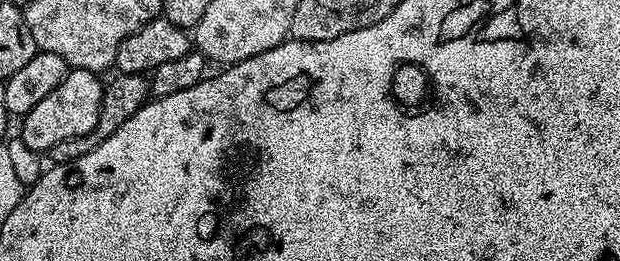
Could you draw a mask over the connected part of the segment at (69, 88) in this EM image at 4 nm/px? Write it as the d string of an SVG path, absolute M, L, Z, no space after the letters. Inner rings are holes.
M68 69L65 80L40 100L30 112L22 115L23 127L17 130L18 137L30 149L38 152L49 152L57 144L65 140L80 138L91 134L97 124L97 116L101 112L104 83L99 82L100 75L94 70Z

